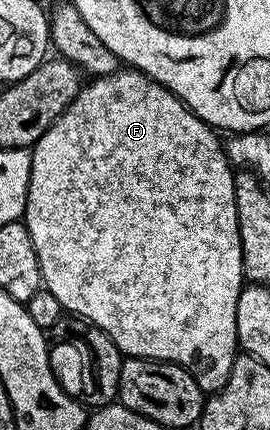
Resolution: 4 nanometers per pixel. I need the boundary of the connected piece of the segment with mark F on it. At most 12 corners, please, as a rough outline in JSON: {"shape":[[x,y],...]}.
{"shape":[[135,69],[32,144],[43,286],[205,393],[246,285],[221,136]]}

